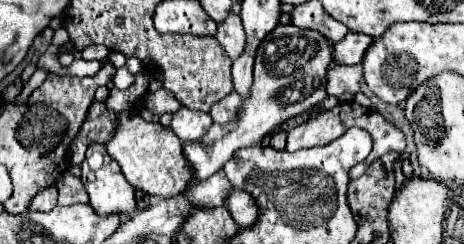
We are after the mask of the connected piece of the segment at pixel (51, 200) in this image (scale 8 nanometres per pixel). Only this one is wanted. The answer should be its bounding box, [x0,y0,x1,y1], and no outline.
[30,186,58,212]

